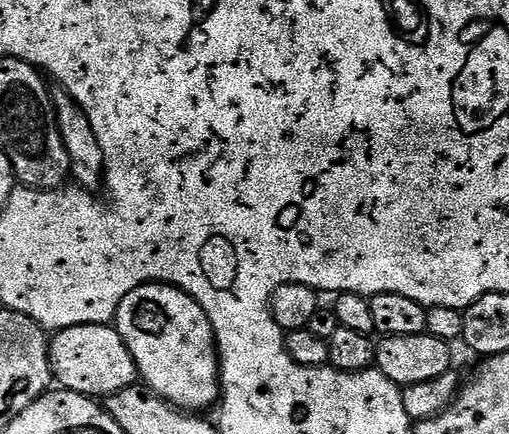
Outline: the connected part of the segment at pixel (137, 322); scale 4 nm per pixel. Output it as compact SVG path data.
M156 282L140 284L117 308L115 327L127 350L131 350L137 375L149 391L194 414L218 403L217 342L199 302L182 288Z

